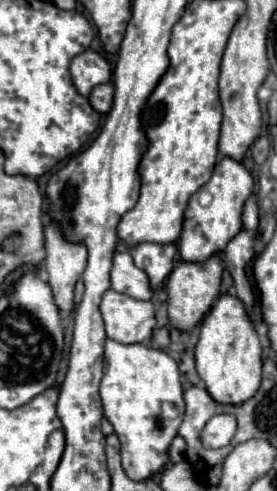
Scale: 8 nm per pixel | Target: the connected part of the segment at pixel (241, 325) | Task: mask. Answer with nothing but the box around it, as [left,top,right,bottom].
[195,293,261,405]

